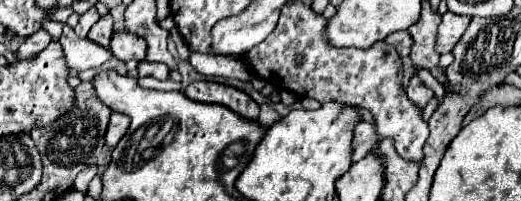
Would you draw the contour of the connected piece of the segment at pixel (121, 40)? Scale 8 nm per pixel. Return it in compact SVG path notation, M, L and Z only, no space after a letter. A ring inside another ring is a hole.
M123 31L121 33L113 33L109 49L121 61L129 61L129 59L143 61L147 57L147 41L143 37L127 35Z

